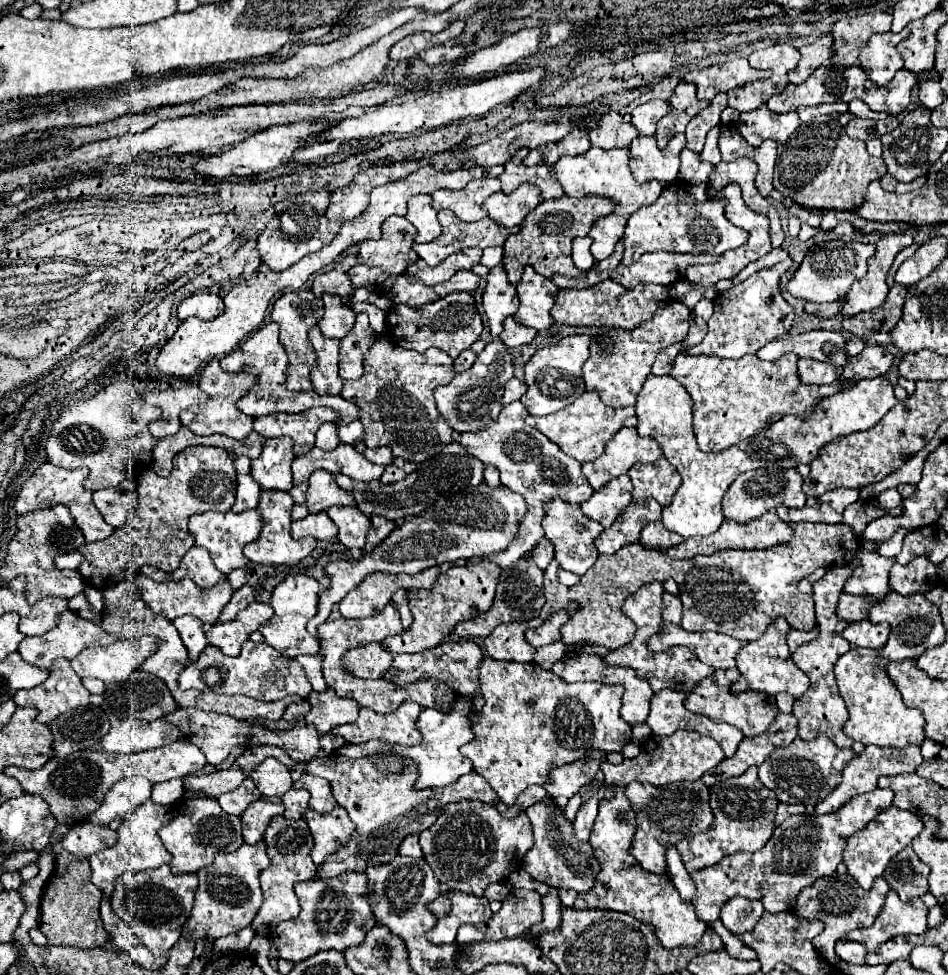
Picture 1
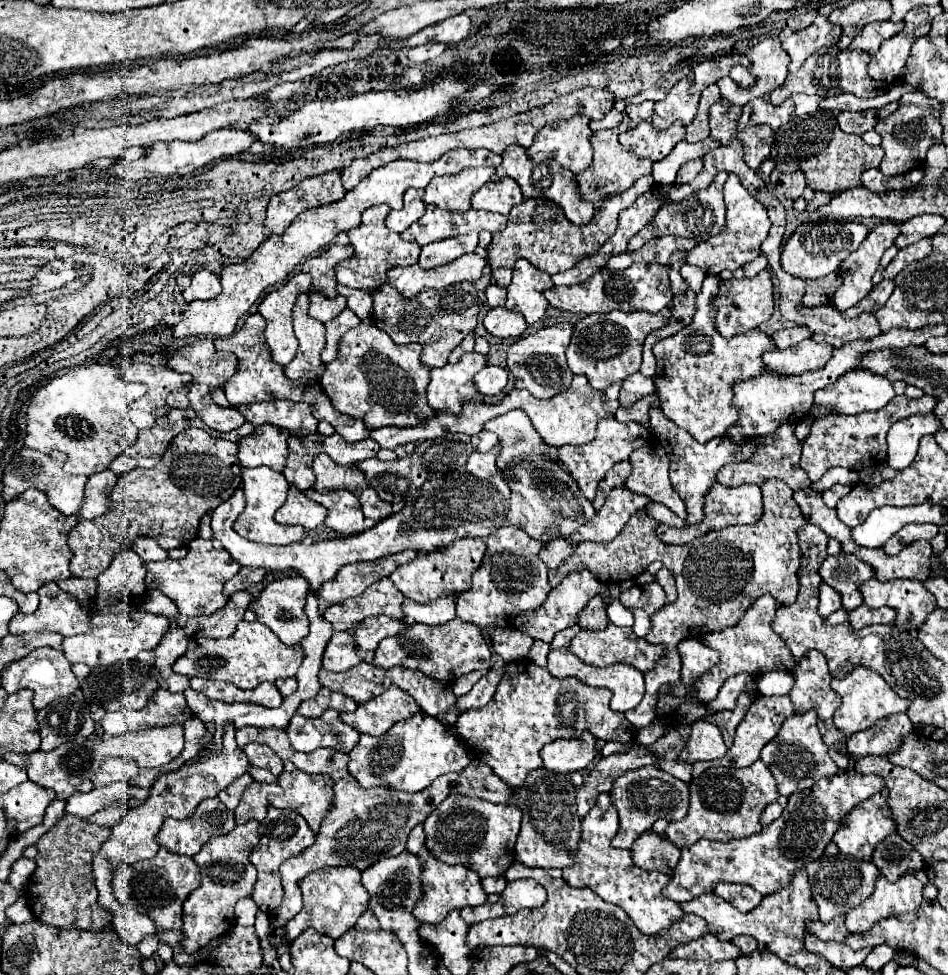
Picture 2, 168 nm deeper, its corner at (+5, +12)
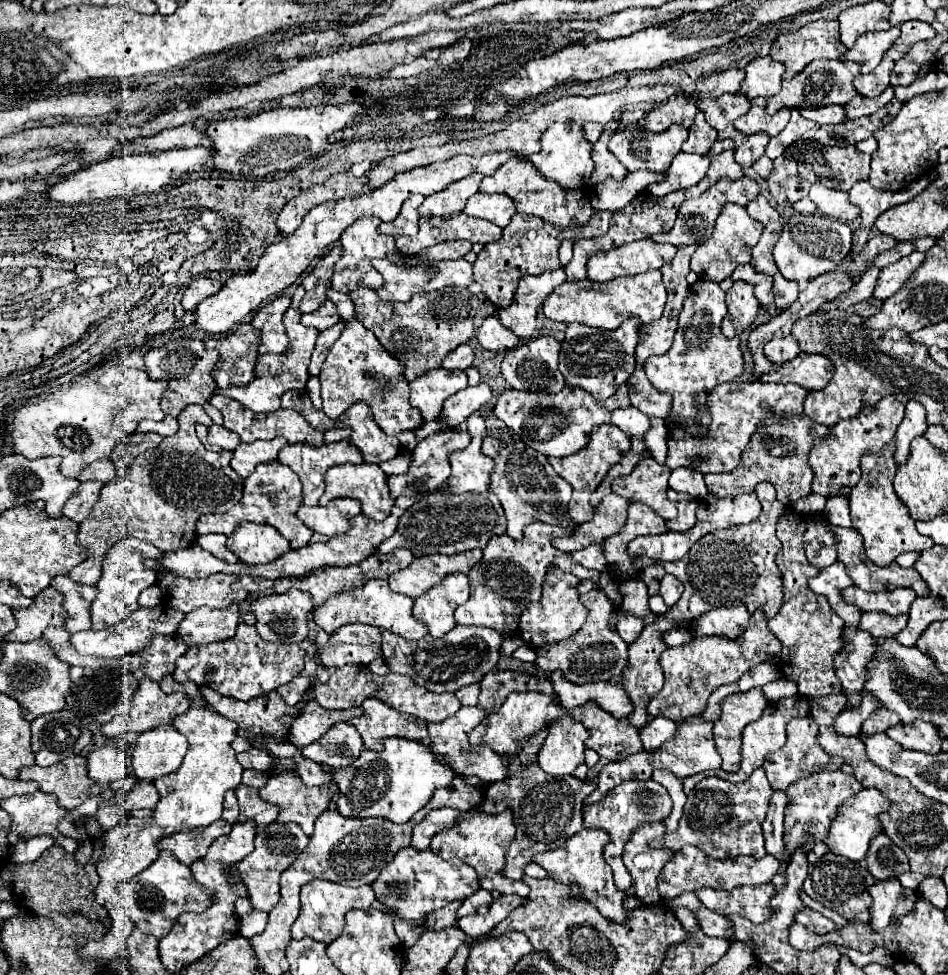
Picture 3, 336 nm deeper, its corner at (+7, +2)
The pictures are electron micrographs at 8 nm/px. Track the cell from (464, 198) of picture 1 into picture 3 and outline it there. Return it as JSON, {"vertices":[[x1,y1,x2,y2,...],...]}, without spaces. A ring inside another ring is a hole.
{"vertices":[[469,174,457,182,453,182,453,186,431,194,423,200,423,204,417,208,421,216,443,216,449,218,453,214,463,212,465,202,479,190,479,184,483,180,483,174]]}

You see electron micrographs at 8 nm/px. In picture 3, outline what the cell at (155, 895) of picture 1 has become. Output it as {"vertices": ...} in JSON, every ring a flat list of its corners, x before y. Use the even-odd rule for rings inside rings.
{"vertices":[[159,852,159,858,147,870,119,886,119,894,123,902,131,906,131,918,135,926,145,934,153,934,155,938,169,934,179,914,203,912,211,902,211,894,193,880,189,866,177,862,169,852]]}

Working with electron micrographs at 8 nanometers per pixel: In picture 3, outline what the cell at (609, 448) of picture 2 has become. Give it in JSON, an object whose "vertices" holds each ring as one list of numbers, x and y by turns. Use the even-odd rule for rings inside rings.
{"vertices":[[601,424,601,426,597,426,597,430,593,430,589,444,583,450,579,450,577,454,571,454,565,458,549,458,555,472,573,486,573,496,571,496,571,506,569,506,569,514,573,520,577,520,581,524,581,522,589,522,589,518,593,518,593,506,589,502,589,496,603,482,607,470,611,466,615,466,617,462,621,462,621,458,627,452,629,452,629,436,613,424]]}

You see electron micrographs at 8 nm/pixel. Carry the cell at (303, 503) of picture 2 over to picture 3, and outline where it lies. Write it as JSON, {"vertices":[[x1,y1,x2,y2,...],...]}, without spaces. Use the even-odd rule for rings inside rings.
{"vertices":[[277,460,267,462,267,464,259,464,255,468,255,472,245,480,243,496,237,502,237,506,233,506,225,514,209,514,205,518,199,518,197,520,197,534,219,532,219,534,229,536,241,522,257,522,257,524,269,524,269,526,277,528,279,534,283,538,287,538,291,542,291,546,297,550,297,548,307,546,309,538,313,536,313,530,309,530,309,526,305,526,297,518,297,510,301,504,303,504,301,482,293,470,289,470,287,466,283,466]]}

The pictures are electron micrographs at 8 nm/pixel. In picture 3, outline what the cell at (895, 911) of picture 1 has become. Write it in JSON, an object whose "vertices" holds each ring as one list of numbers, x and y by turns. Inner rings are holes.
{"vertices":[[897,878,875,882,869,888,869,894,873,898,873,904,869,908,871,914,869,924,873,930,883,930,885,926,889,926,893,918,911,914,917,902,917,894,913,890,903,888]]}

